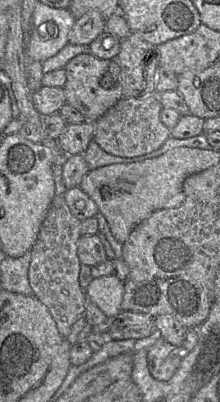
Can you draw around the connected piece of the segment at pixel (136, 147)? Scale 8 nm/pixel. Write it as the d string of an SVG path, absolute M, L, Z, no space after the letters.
M156 94L141 97L123 97L94 122L94 140L105 152L118 157L138 157L153 152L160 148L171 136L171 130L160 119L162 108L163 106Z

